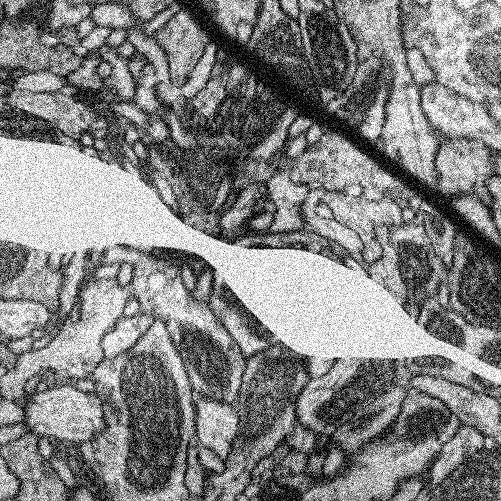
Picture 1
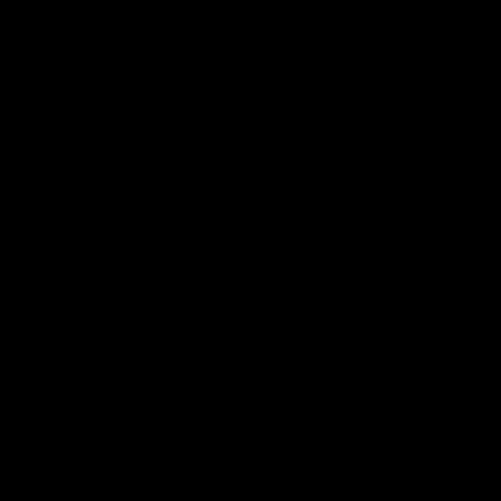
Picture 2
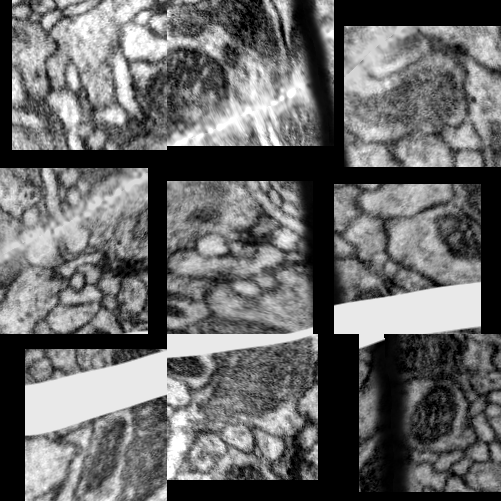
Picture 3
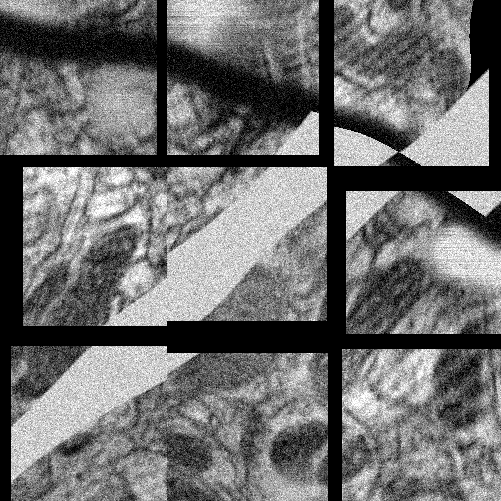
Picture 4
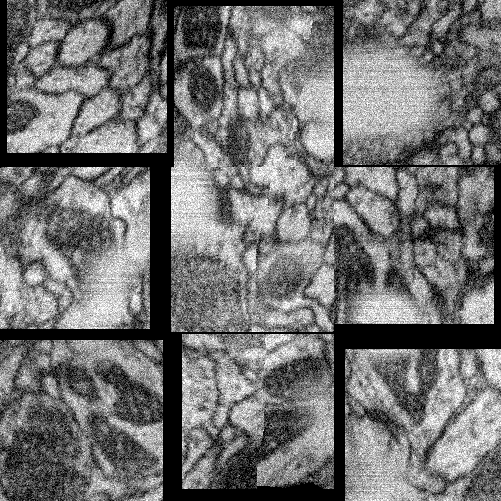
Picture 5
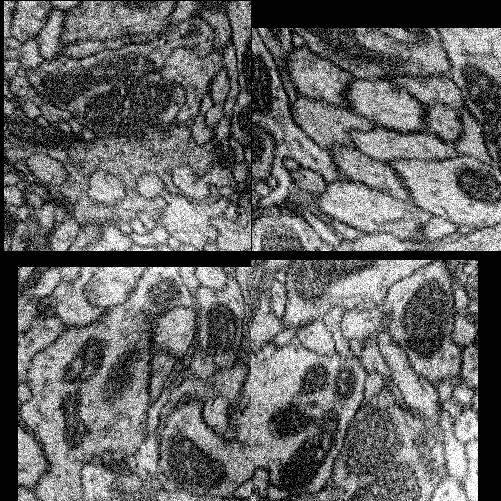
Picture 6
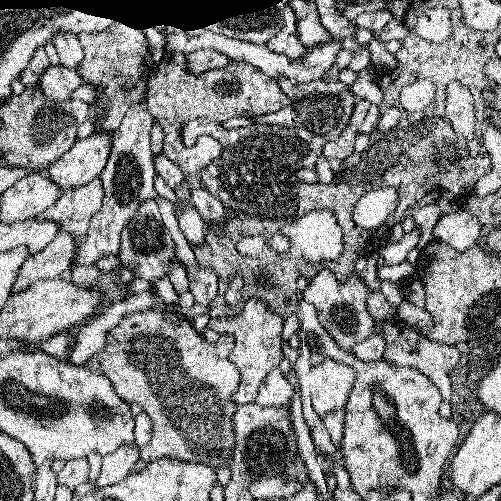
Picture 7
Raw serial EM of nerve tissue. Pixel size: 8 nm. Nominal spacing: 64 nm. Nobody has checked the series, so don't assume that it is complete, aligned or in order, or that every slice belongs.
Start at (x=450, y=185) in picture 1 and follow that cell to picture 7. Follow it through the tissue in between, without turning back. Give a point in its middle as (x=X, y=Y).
(x=76, y=208)

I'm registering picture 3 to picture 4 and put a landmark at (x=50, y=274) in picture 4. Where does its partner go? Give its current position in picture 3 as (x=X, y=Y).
(x=107, y=429)

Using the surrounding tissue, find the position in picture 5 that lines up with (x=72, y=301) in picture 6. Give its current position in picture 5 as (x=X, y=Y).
(x=404, y=225)

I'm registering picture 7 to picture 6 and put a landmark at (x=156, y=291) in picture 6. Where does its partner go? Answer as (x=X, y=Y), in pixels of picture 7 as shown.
(x=322, y=343)

